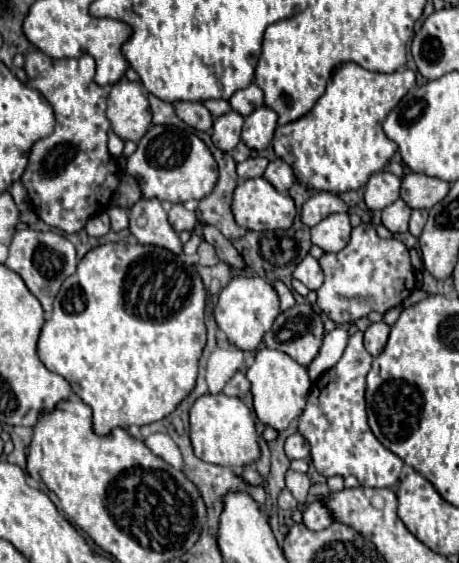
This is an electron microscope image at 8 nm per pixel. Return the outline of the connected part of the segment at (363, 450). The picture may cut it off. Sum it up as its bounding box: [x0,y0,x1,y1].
[298,332,404,488]

